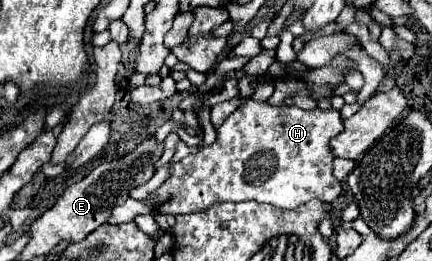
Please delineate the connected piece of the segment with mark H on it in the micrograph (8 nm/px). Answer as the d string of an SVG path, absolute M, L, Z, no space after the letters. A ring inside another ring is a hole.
M247 100L245 106L237 108L217 130L217 140L199 152L193 152L185 156L181 162L177 162L171 168L171 176L167 182L157 190L155 202L143 204L139 200L129 198L121 206L115 206L111 210L111 216L107 218L107 224L123 224L131 222L137 214L189 214L189 212L201 212L209 208L215 202L243 202L243 200L255 200L263 204L271 204L277 208L297 208L299 204L307 204L309 200L317 198L323 202L333 202L341 194L341 184L335 180L331 172L333 156L329 150L329 140L339 134L343 128L343 120L337 110L323 112L319 108L315 110L301 110L301 108L289 108L279 106L273 108L267 102L255 102Z

